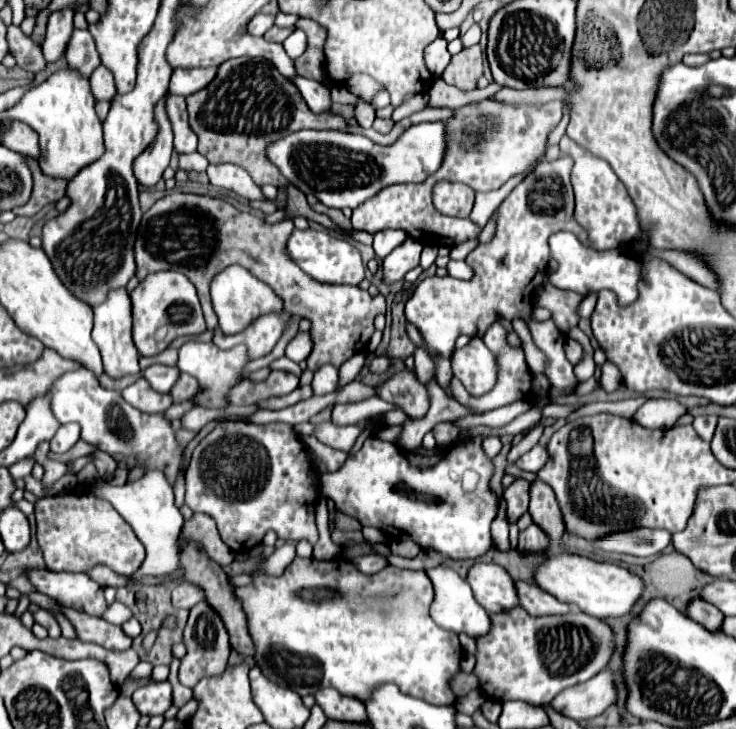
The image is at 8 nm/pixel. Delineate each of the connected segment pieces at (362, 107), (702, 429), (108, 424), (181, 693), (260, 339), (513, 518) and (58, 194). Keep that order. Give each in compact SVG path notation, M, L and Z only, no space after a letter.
M359 99L356 104L356 119L358 119L358 125L364 129L370 129L374 117L376 117L374 115L374 109L365 100Z
M698 415L692 425L694 425L696 433L704 441L712 441L712 435L714 435L714 429L716 429L716 421L718 421L716 415Z
M86 367L64 373L52 385L52 411L60 423L80 423L82 439L100 451L110 453L116 463L128 463L128 467L144 467L144 471L158 469L168 475L168 483L174 487L184 459L184 447L176 441L176 433L164 413L142 413L128 405L114 389L100 387L96 375Z
M174 659L172 665L170 665L170 685L172 685L172 701L176 707L182 707L186 701L192 699L192 689L190 687L182 687L182 683L178 681L178 667L180 667L180 661Z
M282 311L280 315L262 315L248 329L244 329L242 333L236 333L236 335L224 335L218 329L214 335L214 345L218 349L232 349L236 345L246 345L248 359L250 361L260 359L274 349L288 317L290 315L286 311Z
M516 477L510 487L504 489L504 499L508 503L508 523L516 523L518 517L528 511L528 487L524 477Z
M28 161L30 169L32 169L32 175L34 175L34 191L32 191L32 199L24 205L24 207L18 207L14 213L16 215L36 215L42 207L50 205L50 203L56 203L58 199L64 197L64 191L66 191L66 183L64 179L52 179L52 177L46 177L42 175L40 167L38 167L38 161Z

